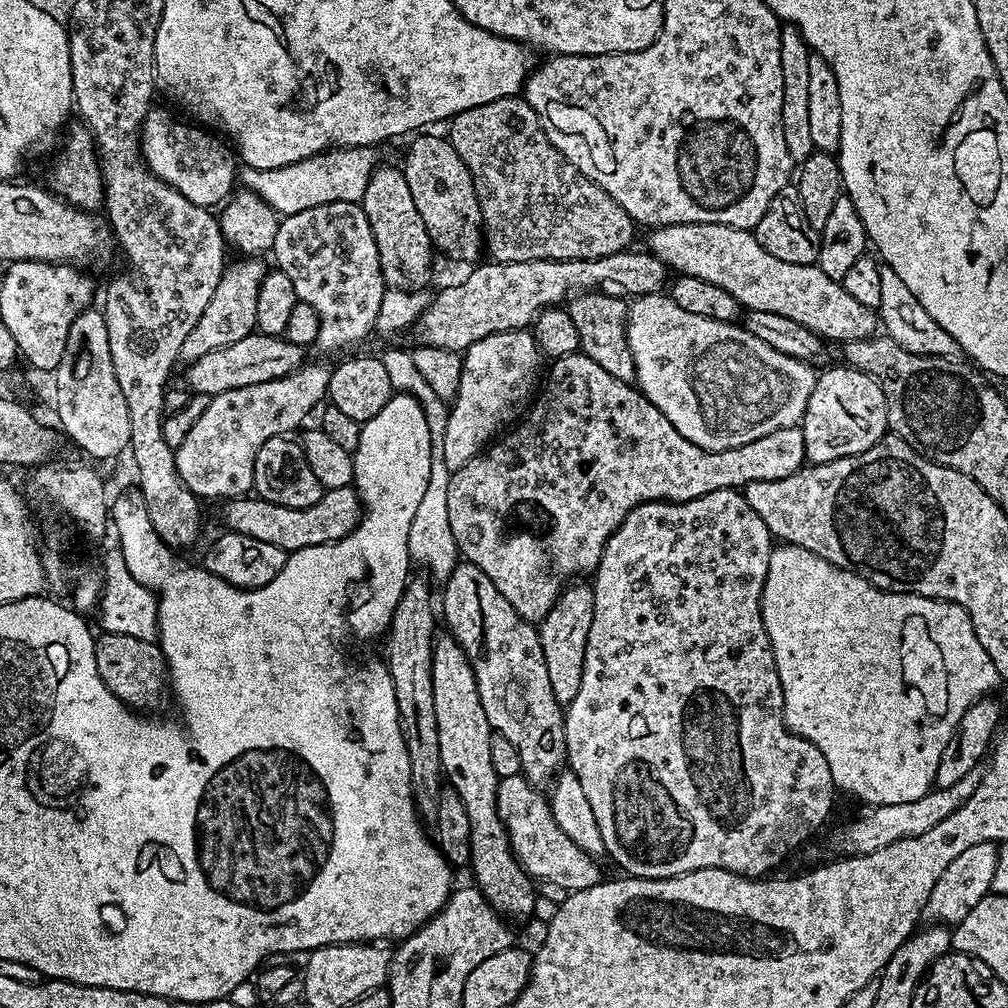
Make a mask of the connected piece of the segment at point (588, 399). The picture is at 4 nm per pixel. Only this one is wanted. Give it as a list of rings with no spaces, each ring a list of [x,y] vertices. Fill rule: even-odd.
[[[578,351],[565,356],[557,356],[551,361],[551,364],[552,369],[548,372],[548,381],[545,384],[543,381],[538,395],[531,401],[523,419],[507,435],[497,439],[480,455],[470,462],[466,462],[466,466],[451,473],[448,478],[446,506],[450,506],[450,530],[454,534],[454,542],[459,555],[467,563],[481,568],[486,574],[486,578],[490,578],[490,582],[494,582],[494,586],[498,586],[502,598],[506,598],[506,602],[510,602],[510,606],[514,606],[514,610],[518,610],[518,614],[524,620],[533,622],[543,620],[544,615],[554,606],[569,581],[579,577],[576,576],[579,572],[595,573],[596,567],[600,565],[606,542],[614,534],[614,530],[618,530],[618,526],[622,526],[622,522],[626,518],[626,514],[630,514],[630,510],[655,500],[667,500],[670,504],[681,504],[687,500],[702,498],[714,490],[726,490],[727,488],[740,490],[750,482],[770,482],[778,478],[786,478],[805,467],[806,442],[804,441],[803,427],[779,428],[774,430],[774,434],[766,434],[762,438],[754,438],[754,442],[746,442],[746,446],[734,446],[726,450],[711,452],[686,438],[682,438],[682,434],[678,434],[678,430],[674,430],[670,418],[666,418],[666,414],[662,414],[662,410],[658,410],[658,406],[651,404],[639,387],[614,378],[614,374],[606,374],[606,370],[602,370],[602,366],[598,366],[598,362],[594,362],[594,358],[585,356],[583,352]]]

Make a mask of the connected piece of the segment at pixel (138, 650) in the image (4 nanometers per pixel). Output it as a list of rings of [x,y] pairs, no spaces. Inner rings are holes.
[[[103,631],[96,636],[95,662],[106,688],[134,710],[150,710],[148,708],[163,698],[164,692],[166,696],[170,681],[165,656],[157,641],[138,640],[132,635]]]

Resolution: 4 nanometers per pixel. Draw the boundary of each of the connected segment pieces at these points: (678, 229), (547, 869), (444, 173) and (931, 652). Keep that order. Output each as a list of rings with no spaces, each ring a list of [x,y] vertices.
[[[665,224],[657,227],[649,238],[647,247],[673,273],[681,276],[702,278],[706,282],[714,282],[714,286],[722,286],[722,290],[734,294],[741,309],[748,312],[766,310],[770,314],[782,314],[782,318],[790,318],[806,326],[806,330],[814,330],[816,336],[821,336],[826,342],[840,340],[865,340],[878,332],[878,312],[875,308],[862,306],[850,295],[846,294],[843,283],[830,274],[826,274],[816,264],[795,264],[782,262],[782,258],[774,258],[756,240],[749,229],[722,226],[721,224]]]
[[[523,774],[518,776],[503,777],[498,786],[496,793],[498,794],[498,814],[502,818],[502,822],[508,831],[508,837],[512,843],[514,854],[520,860],[520,865],[524,867],[524,871],[529,876],[540,882],[554,882],[554,886],[562,886],[565,893],[577,892],[578,890],[586,890],[590,886],[600,883],[602,873],[598,865],[597,857],[586,854],[586,850],[582,850],[582,846],[578,846],[578,842],[572,842],[558,826],[558,822],[554,820],[552,813],[552,805],[546,799],[539,787],[528,783],[527,778]]]
[[[428,134],[415,137],[417,140],[409,146],[402,163],[406,186],[410,186],[410,198],[414,198],[414,206],[418,206],[422,222],[426,222],[426,230],[437,253],[445,252],[452,260],[479,261],[485,247],[484,219],[474,190],[474,178],[470,178],[470,170],[466,162],[458,158],[458,150],[454,150],[451,140],[443,135],[424,135]]]
[[[781,543],[773,547],[770,566],[764,579],[760,609],[766,634],[770,638],[778,678],[782,682],[784,725],[791,732],[814,742],[814,746],[822,750],[826,763],[830,766],[830,774],[841,793],[849,792],[850,795],[865,800],[865,805],[868,806],[914,802],[914,798],[922,798],[922,794],[929,792],[936,778],[938,758],[942,758],[942,750],[946,742],[950,742],[962,714],[966,714],[968,707],[976,700],[987,697],[991,693],[988,691],[995,684],[1001,683],[998,670],[994,670],[994,662],[990,662],[990,654],[982,650],[982,642],[978,642],[978,634],[974,634],[972,619],[965,608],[945,600],[911,596],[908,592],[884,592],[866,578],[834,566],[826,562],[826,558],[818,558],[818,554],[810,554],[810,550],[802,550],[802,546],[797,544]]]

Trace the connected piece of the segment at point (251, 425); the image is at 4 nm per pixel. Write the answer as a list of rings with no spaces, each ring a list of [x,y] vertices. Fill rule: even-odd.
[[[305,362],[277,380],[226,390],[226,394],[211,397],[202,418],[194,422],[182,446],[174,449],[182,482],[198,498],[249,495],[254,488],[252,479],[258,450],[262,450],[270,438],[295,433],[292,431],[311,414],[312,407],[327,397],[331,377],[329,365]]]

